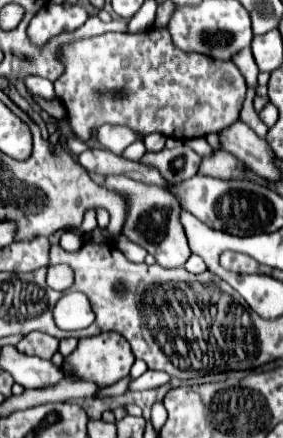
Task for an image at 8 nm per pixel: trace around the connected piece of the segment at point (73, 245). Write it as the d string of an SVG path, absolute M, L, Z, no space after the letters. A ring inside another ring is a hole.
M65 231L65 233L61 235L61 247L63 247L65 251L79 251L81 245L83 245L81 237L75 235L73 231Z

